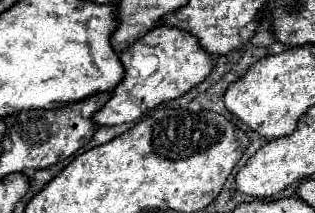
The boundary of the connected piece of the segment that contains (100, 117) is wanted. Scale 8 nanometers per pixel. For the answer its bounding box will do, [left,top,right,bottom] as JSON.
[94,26,214,126]

